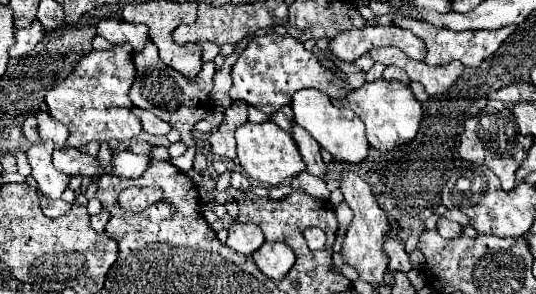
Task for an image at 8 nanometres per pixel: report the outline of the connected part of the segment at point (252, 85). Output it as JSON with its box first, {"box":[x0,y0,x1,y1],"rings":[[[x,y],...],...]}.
{"box":[230,31,352,115],"rings":[[[274,31],[254,37],[242,51],[238,61],[232,65],[230,75],[234,81],[230,97],[234,101],[246,101],[256,109],[264,111],[266,115],[272,115],[280,107],[290,105],[292,95],[300,89],[314,87],[318,91],[324,91],[332,99],[342,99],[352,91],[350,85],[344,83],[340,77],[336,77],[330,69],[326,69],[312,51],[306,51],[298,39],[290,35],[278,35]]]}

